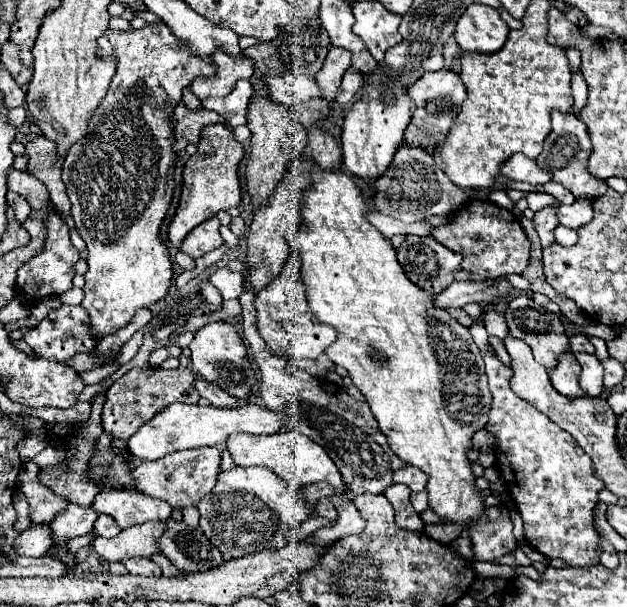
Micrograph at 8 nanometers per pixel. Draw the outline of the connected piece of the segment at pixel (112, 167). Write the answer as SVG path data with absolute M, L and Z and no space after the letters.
M164 21L146 23L142 29L108 31L106 35L112 43L114 55L118 57L118 71L110 83L106 99L92 115L86 137L68 149L62 165L62 181L72 203L70 215L76 223L78 235L88 247L88 271L84 273L86 285L82 287L86 297L82 307L90 315L92 335L96 335L96 339L122 329L138 309L152 307L164 299L172 285L170 255L158 235L174 193L172 167L176 155L172 153L174 137L170 115L182 97L182 89L188 87L194 77L214 75L214 59L210 55L194 55Z

